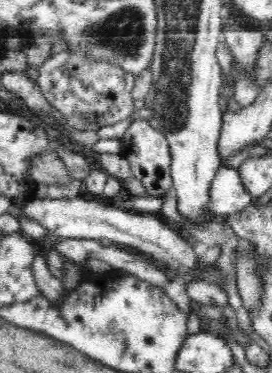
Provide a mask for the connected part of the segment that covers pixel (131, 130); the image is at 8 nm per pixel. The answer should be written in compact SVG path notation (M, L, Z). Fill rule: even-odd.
M135 119L126 129L122 143L123 147L119 154L130 163L132 175L144 183L147 196L161 197L173 192L170 170L171 150L163 132L150 126L146 119Z

